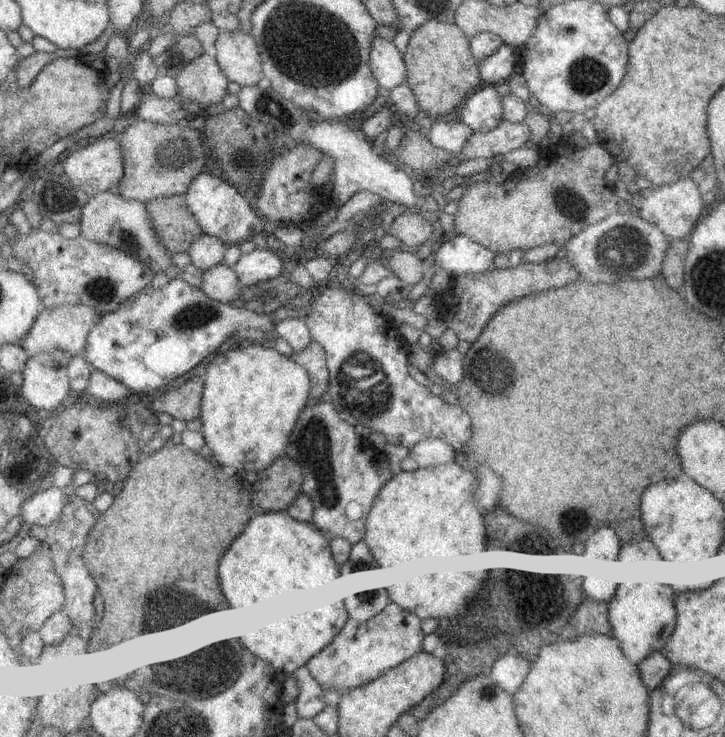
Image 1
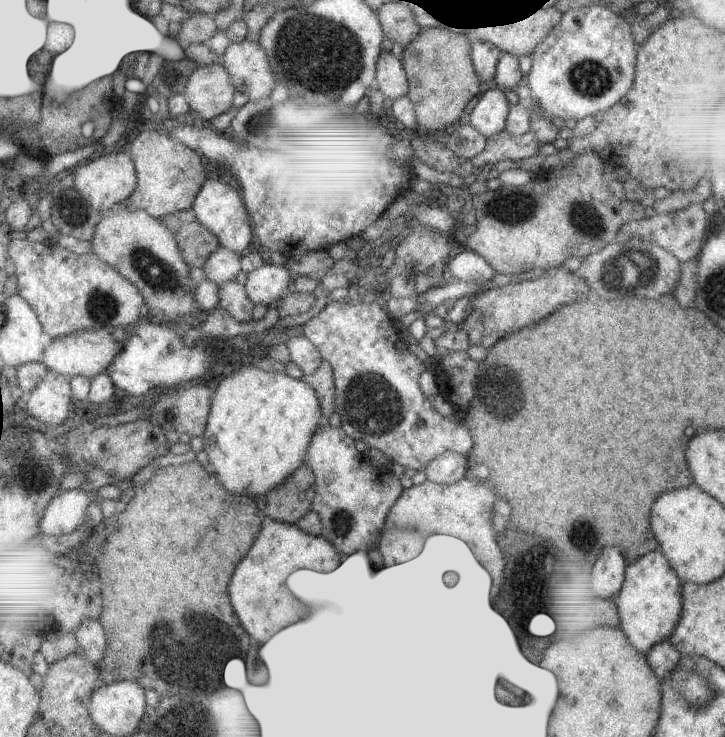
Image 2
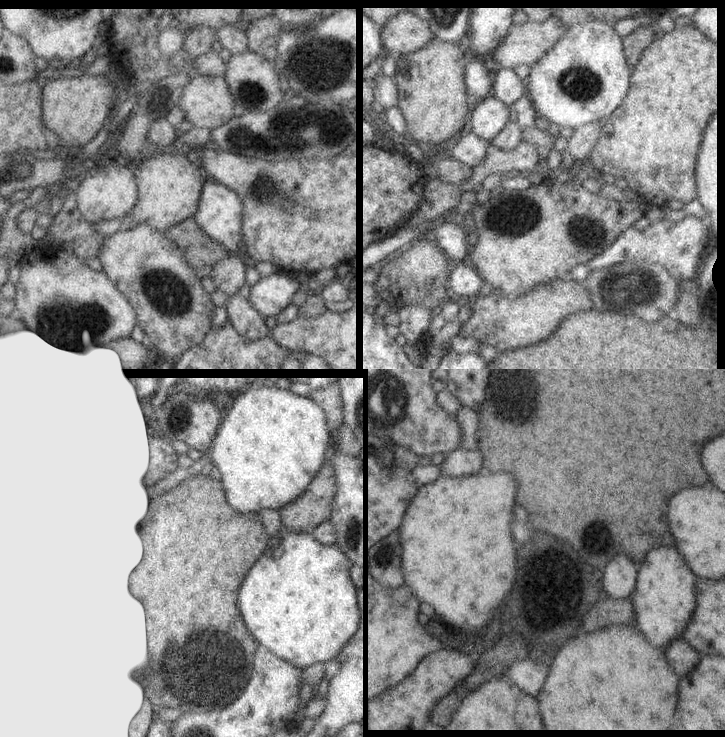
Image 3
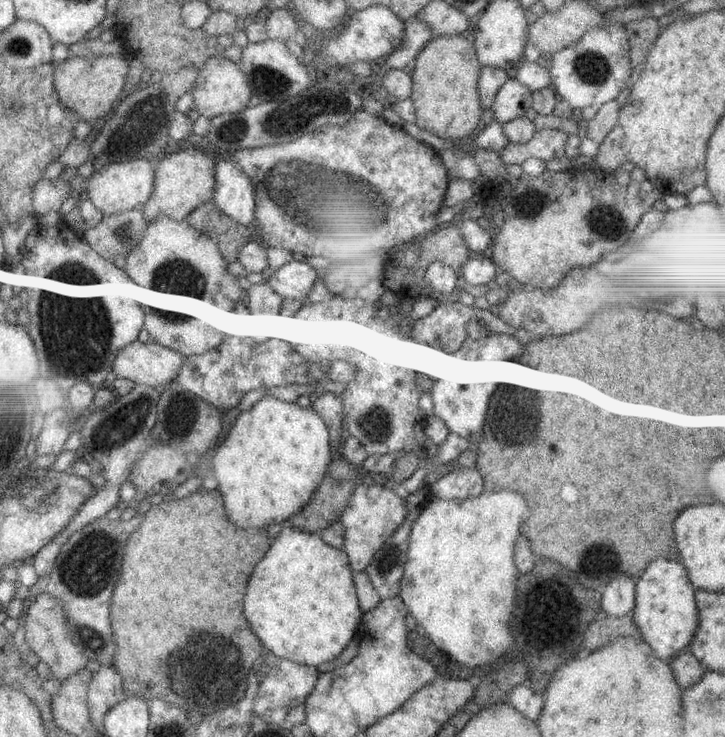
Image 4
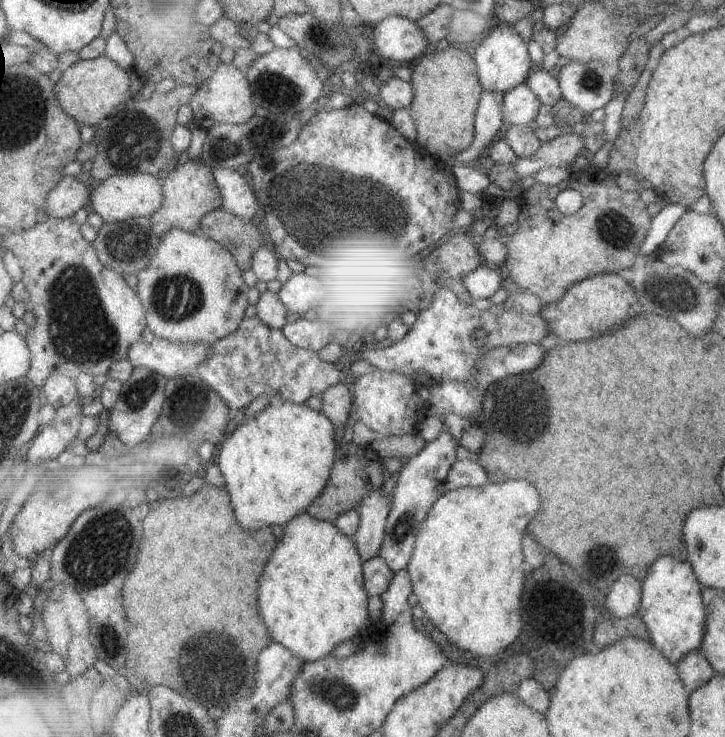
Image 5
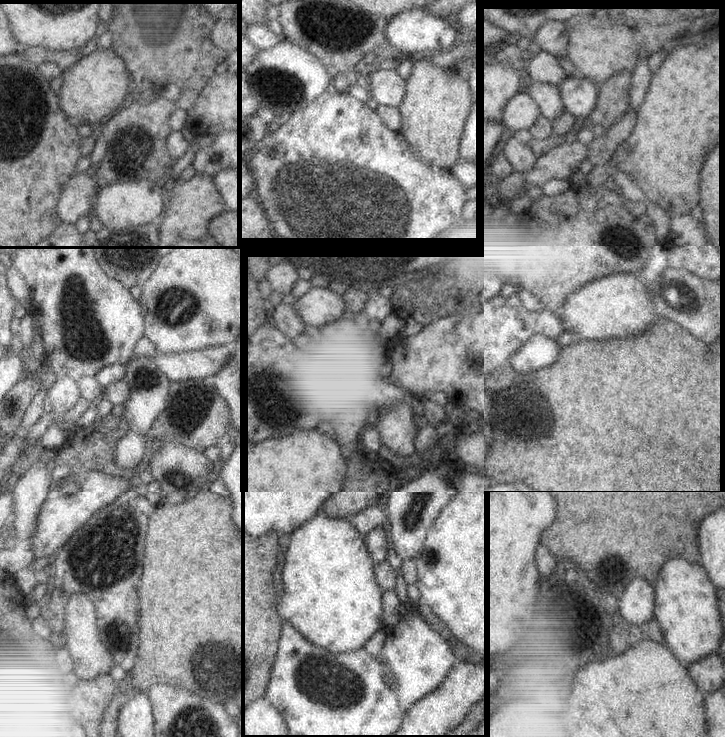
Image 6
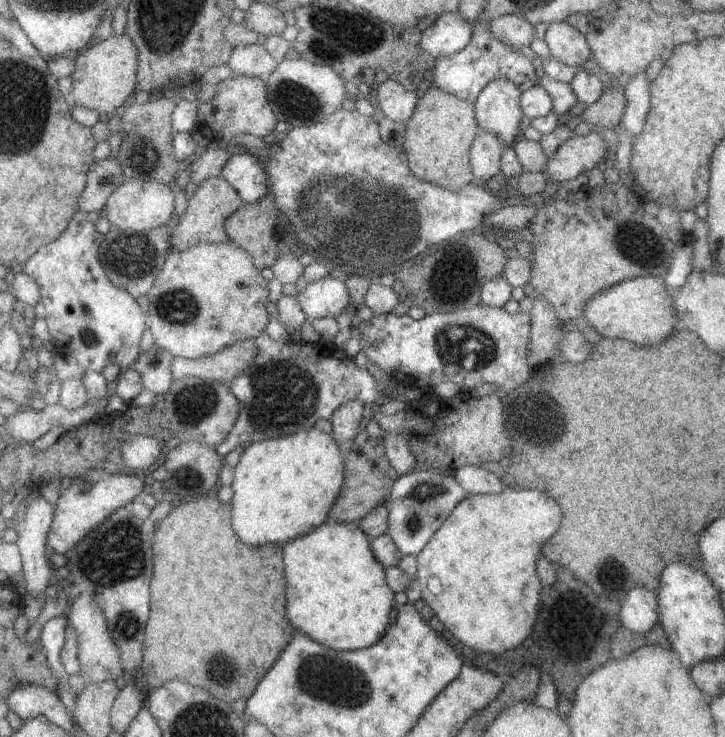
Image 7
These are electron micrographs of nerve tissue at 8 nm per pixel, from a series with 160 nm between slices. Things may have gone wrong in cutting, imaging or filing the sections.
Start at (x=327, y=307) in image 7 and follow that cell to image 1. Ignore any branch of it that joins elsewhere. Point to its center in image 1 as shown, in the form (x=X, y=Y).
(x=257, y=266)

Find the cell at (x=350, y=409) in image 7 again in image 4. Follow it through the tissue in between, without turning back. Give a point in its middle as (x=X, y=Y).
(x=328, y=406)

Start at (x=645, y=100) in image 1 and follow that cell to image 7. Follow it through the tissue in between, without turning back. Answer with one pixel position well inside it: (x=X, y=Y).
(x=708, y=87)

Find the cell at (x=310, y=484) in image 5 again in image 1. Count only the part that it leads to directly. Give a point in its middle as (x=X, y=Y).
(x=250, y=398)

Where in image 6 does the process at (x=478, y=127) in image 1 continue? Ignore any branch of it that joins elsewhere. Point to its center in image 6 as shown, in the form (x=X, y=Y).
(x=522, y=112)

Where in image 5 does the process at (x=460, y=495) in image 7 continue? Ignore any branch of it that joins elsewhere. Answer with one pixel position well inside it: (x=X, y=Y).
(x=424, y=479)

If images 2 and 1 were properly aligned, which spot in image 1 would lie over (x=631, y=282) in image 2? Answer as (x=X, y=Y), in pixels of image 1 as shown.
(x=629, y=272)

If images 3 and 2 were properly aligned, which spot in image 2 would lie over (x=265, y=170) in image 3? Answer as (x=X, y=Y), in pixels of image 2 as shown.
(x=272, y=161)

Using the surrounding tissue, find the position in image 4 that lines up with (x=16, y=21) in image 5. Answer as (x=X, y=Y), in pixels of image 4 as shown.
(x=18, y=11)

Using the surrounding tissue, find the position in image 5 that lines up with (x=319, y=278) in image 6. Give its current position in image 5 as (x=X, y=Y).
(x=313, y=267)

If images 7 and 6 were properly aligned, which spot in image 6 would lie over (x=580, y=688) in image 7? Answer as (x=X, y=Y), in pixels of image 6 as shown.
(x=586, y=687)

